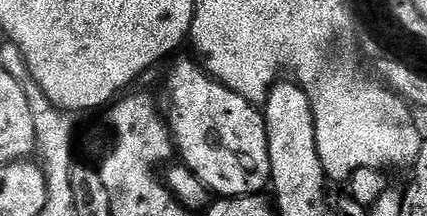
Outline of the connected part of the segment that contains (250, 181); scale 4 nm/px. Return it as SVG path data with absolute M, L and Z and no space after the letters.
M189 59L179 60L170 69L169 80L165 83L165 103L163 99L169 133L180 162L214 196L236 197L264 192L271 183L271 157L264 114L254 104L239 97L239 93L211 78L200 62Z

